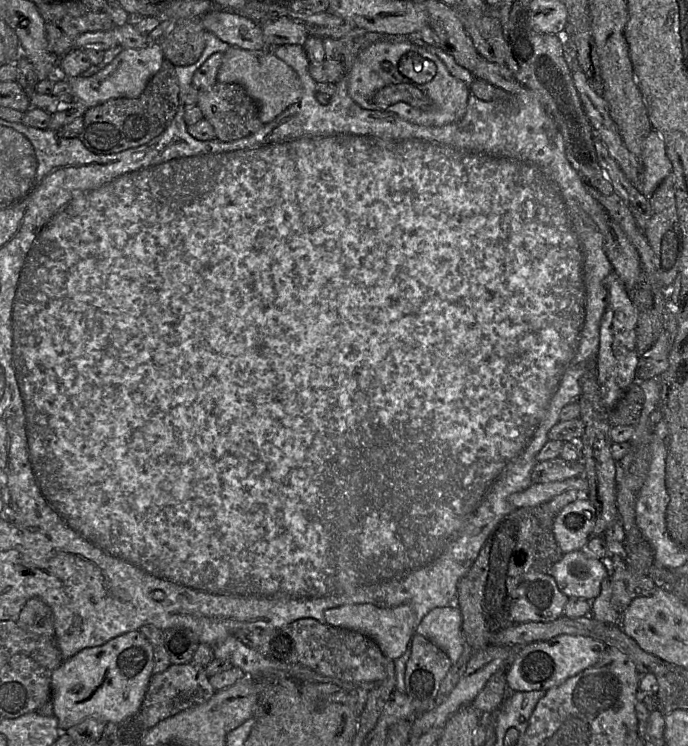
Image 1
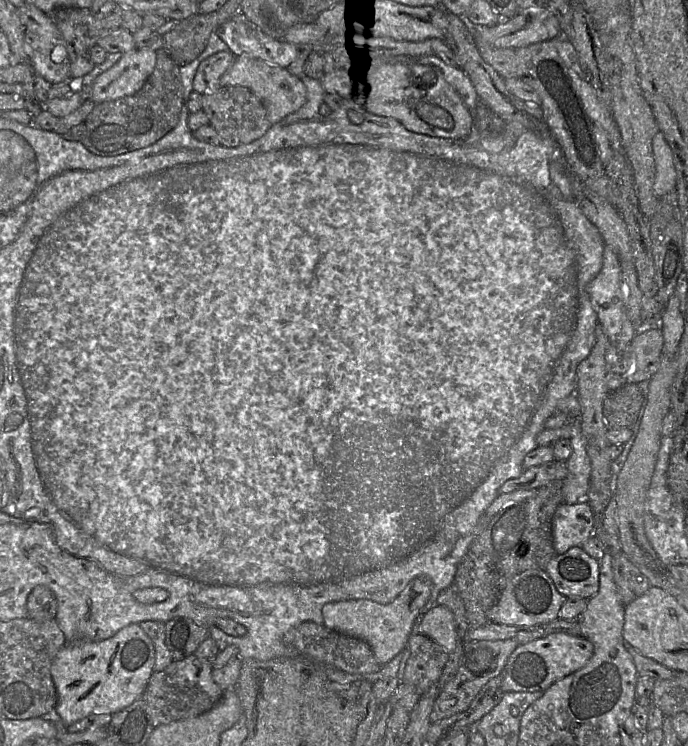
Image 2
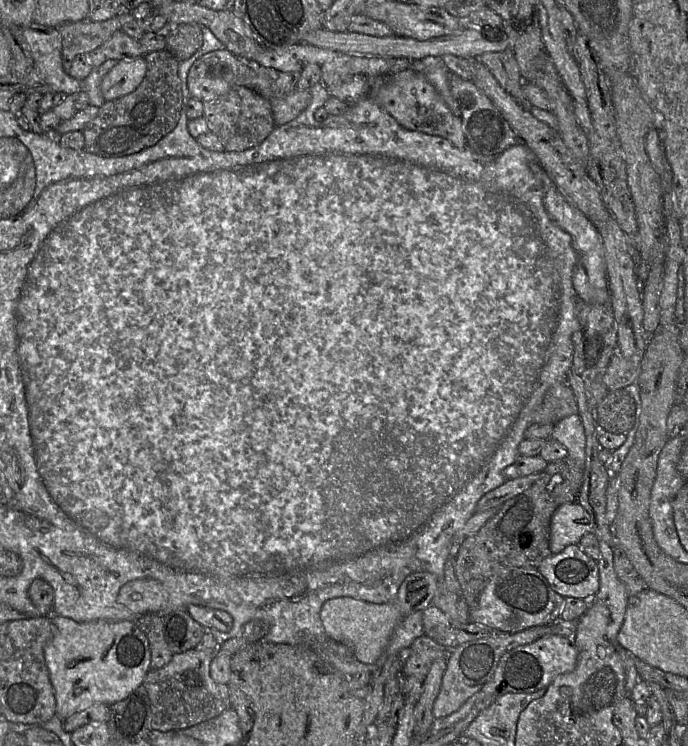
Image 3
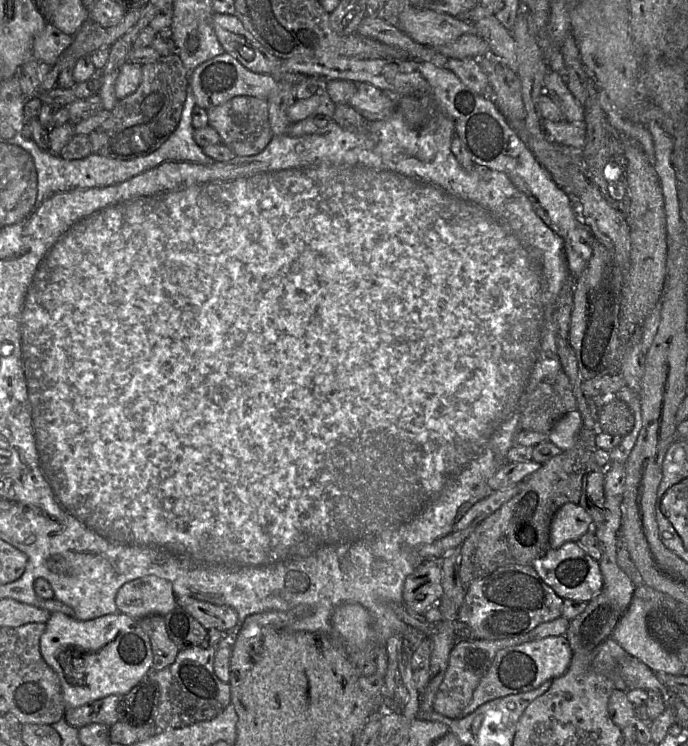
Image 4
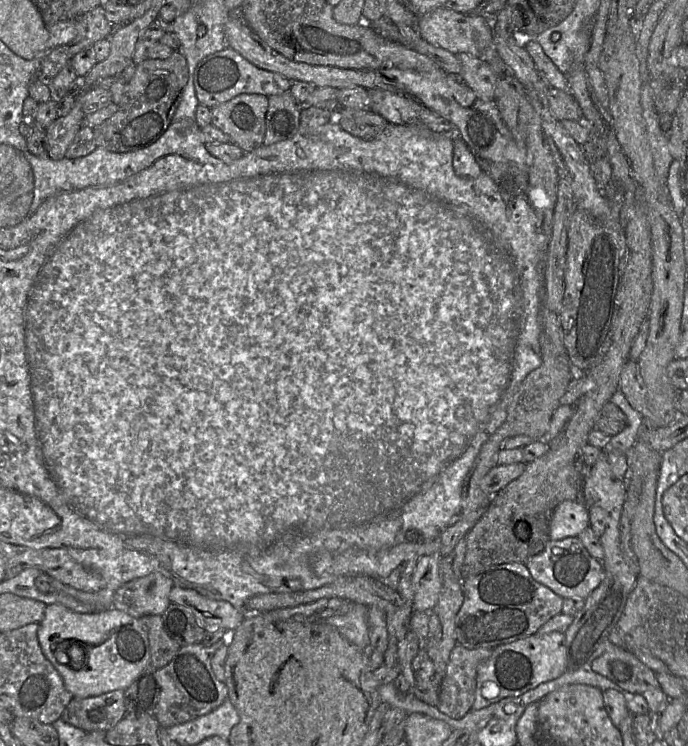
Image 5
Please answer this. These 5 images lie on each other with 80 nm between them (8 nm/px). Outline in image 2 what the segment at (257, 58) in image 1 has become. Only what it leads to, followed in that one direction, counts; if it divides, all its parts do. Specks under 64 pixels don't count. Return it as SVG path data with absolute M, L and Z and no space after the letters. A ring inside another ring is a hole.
M237 56L231 67L221 77L220 82L221 87L244 86L250 89L263 102L271 124L296 112L307 100L304 82L292 71L252 57Z

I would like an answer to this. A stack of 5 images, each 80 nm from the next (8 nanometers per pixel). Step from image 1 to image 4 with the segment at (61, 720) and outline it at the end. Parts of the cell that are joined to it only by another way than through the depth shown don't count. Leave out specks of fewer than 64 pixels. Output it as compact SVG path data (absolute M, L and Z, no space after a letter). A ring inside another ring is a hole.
M62 612L51 613L49 620L46 622L46 630L40 640L40 649L43 659L55 671L59 678L66 709L80 707L86 703L104 698L108 695L123 696L127 694L151 671L153 663L153 652L150 638L141 628L139 620L121 612L107 614L91 620L78 620L73 616L66 615Z

